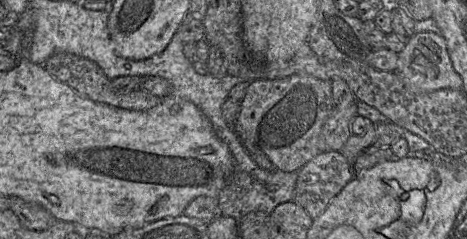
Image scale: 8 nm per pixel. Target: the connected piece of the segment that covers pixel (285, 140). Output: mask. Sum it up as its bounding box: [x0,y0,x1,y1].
[230,73,334,172]

